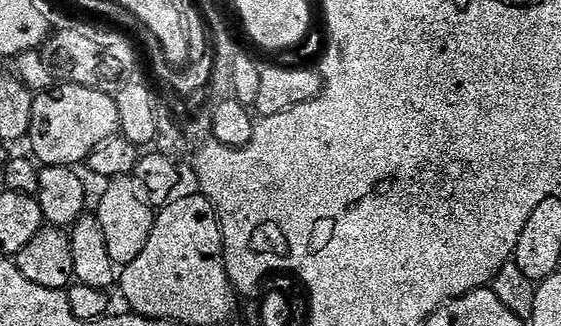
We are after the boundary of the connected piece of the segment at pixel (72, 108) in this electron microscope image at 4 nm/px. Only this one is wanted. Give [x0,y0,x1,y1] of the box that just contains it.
[26,83,119,167]

